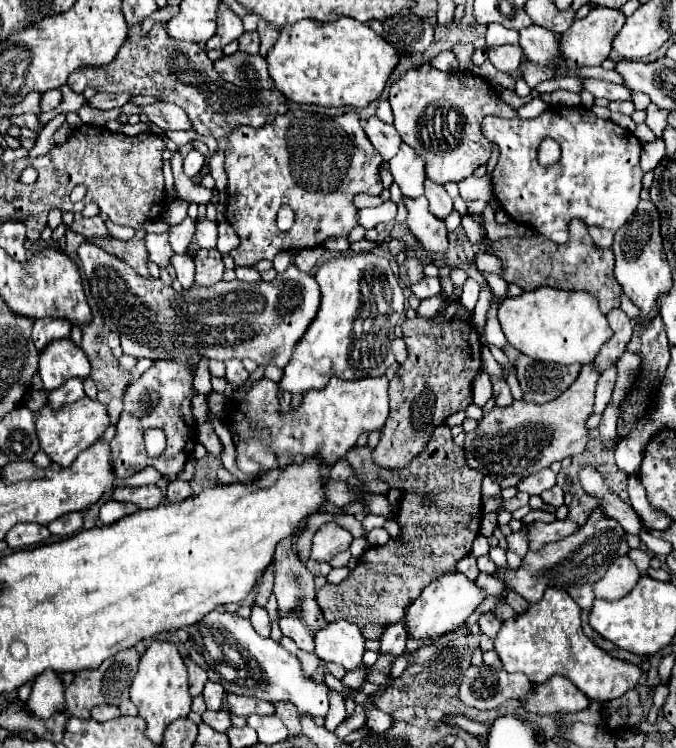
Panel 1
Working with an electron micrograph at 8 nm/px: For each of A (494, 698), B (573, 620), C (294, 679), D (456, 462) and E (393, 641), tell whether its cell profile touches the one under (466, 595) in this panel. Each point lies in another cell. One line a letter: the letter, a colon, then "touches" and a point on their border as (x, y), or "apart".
A: apart
B: apart
C: apart
D: touches (422, 589)
E: touches (405, 628)

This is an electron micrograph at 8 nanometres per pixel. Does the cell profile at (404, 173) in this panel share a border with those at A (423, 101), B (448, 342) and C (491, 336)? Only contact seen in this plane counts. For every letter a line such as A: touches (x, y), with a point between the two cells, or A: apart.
A: touches (419, 155)
B: apart
C: apart

